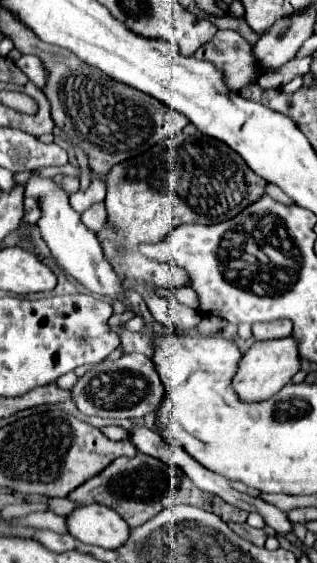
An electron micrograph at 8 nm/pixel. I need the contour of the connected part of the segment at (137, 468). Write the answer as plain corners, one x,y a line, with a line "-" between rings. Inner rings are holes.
138,452
134,458
118,458
106,470
102,470
98,476
94,476
92,480
78,486
68,498
82,506
84,504
108,504
112,510
116,510
128,522
130,528
144,524
146,520
154,518
164,508
170,508
176,504
198,506
206,512
214,512
224,522
244,524
248,518
246,512
242,512
230,504
226,504
226,514
224,514
224,502
218,496
214,496
210,492
202,492
200,488
190,484
190,478
180,468
174,468
158,458
150,458
142,452

